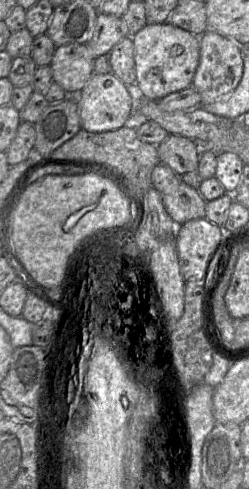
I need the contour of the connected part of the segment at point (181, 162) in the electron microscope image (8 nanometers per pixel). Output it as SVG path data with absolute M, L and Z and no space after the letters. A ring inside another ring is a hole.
M169 134L157 148L160 163L168 166L178 176L197 171L201 148L195 140Z

